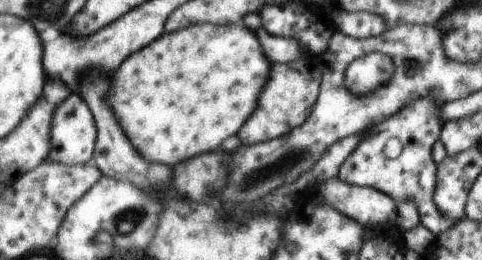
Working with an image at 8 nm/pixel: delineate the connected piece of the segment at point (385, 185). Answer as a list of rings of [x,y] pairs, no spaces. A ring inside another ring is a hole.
[[[424,97],[424,99],[408,103],[396,115],[382,119],[370,131],[370,135],[358,145],[358,149],[346,158],[346,161],[340,166],[340,175],[337,175],[337,177],[352,185],[373,187],[389,195],[395,203],[414,199],[422,225],[430,229],[436,237],[446,233],[458,221],[462,221],[462,218],[452,221],[452,219],[444,217],[444,213],[434,203],[437,164],[432,160],[431,149],[434,143],[438,141],[442,126],[445,124],[442,121],[440,109],[442,109],[442,104],[436,105],[434,99]],[[392,139],[402,143],[402,151],[395,159],[386,157],[386,153],[384,153],[384,147]]]

